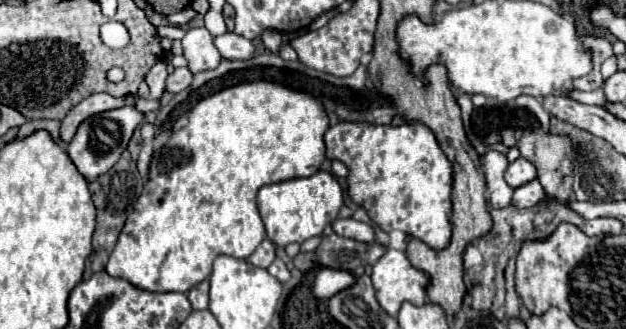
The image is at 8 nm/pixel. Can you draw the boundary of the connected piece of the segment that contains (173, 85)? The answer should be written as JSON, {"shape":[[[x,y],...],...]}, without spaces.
{"shape":[[[175,68],[165,80],[165,92],[177,94],[185,90],[191,84],[191,80],[193,80],[193,74],[189,72],[189,68]]]}

